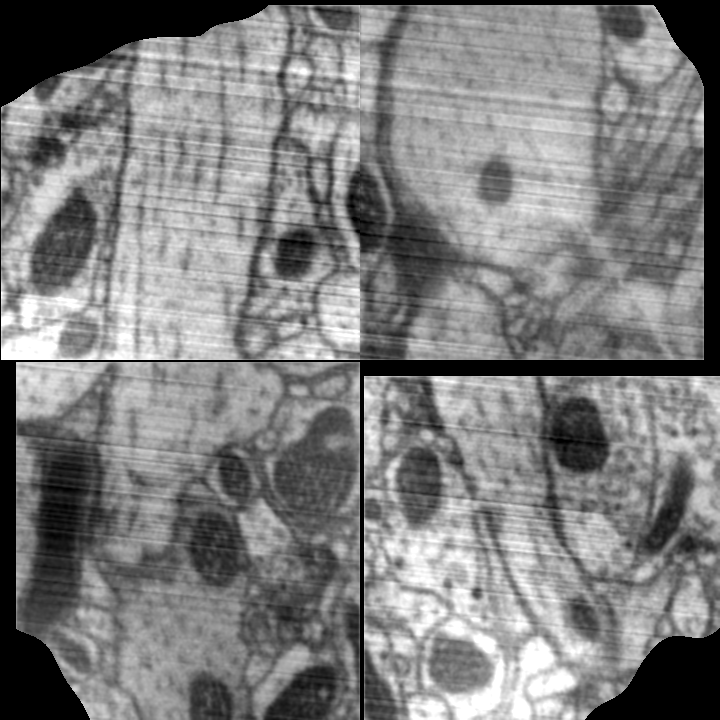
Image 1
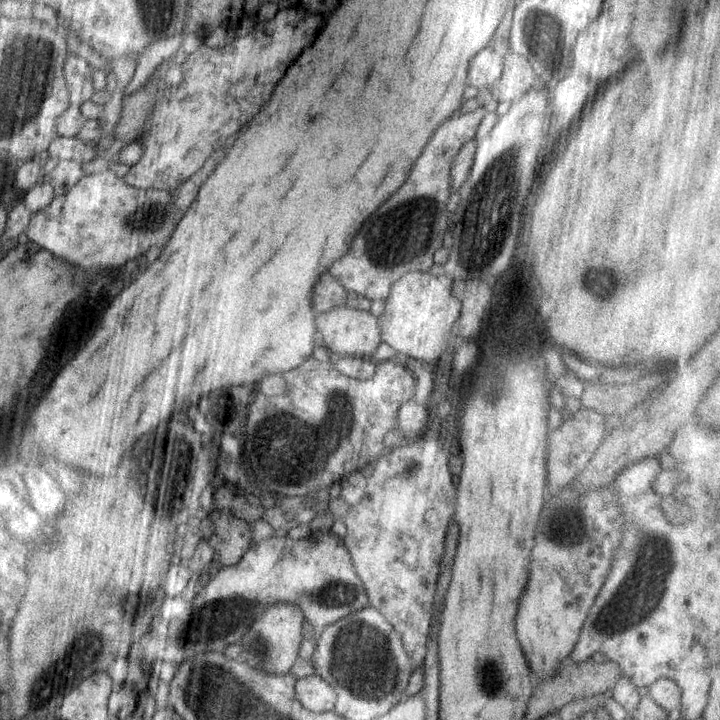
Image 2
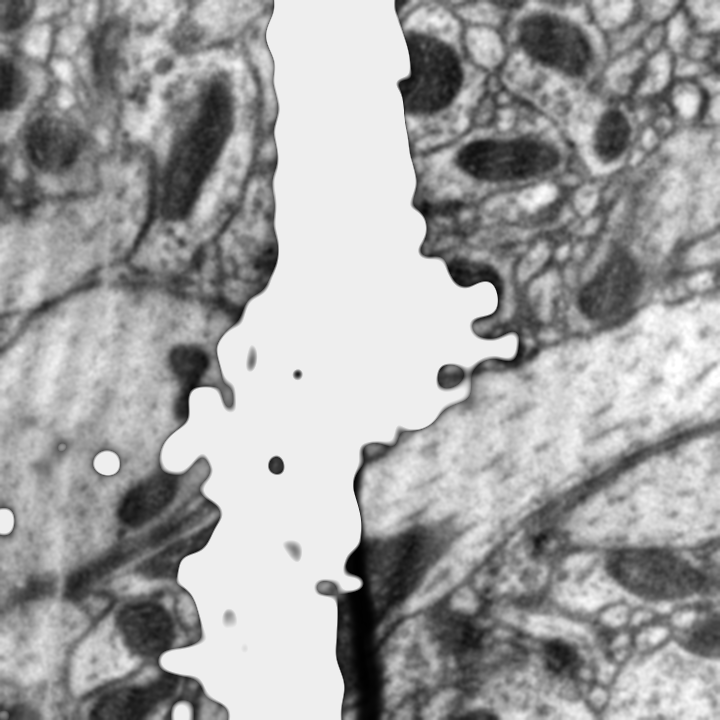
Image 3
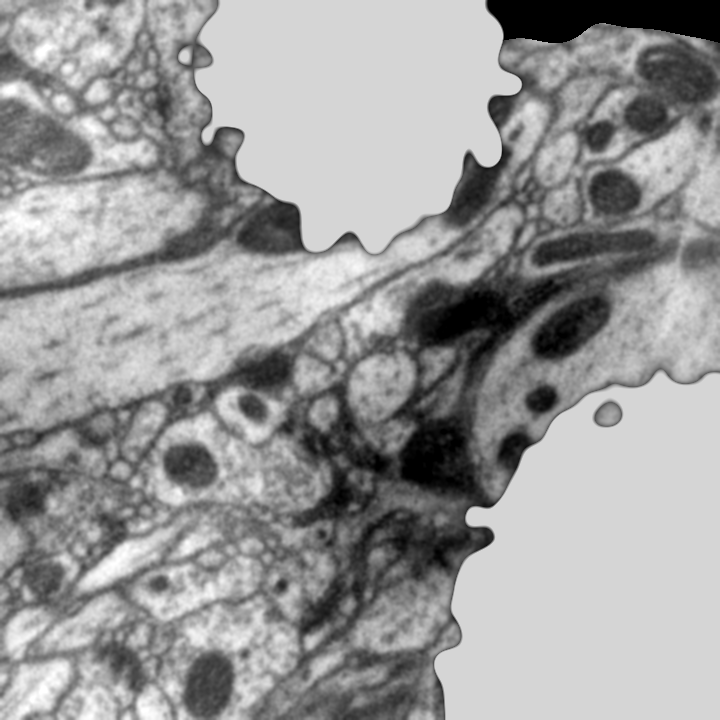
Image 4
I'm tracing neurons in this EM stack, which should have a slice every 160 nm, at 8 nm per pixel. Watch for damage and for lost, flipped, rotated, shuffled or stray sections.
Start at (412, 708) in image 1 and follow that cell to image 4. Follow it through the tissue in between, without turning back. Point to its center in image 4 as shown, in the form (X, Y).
(152, 708)

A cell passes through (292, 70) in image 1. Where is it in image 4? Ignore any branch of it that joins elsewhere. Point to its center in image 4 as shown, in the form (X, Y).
(552, 163)

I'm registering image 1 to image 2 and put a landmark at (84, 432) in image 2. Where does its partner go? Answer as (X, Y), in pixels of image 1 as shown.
(124, 565)

